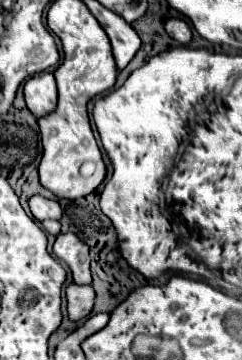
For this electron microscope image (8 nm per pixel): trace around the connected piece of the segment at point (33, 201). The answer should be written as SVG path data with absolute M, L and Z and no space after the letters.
M33 195L29 199L29 209L37 221L45 219L61 219L61 207L57 199L47 199L41 195Z

